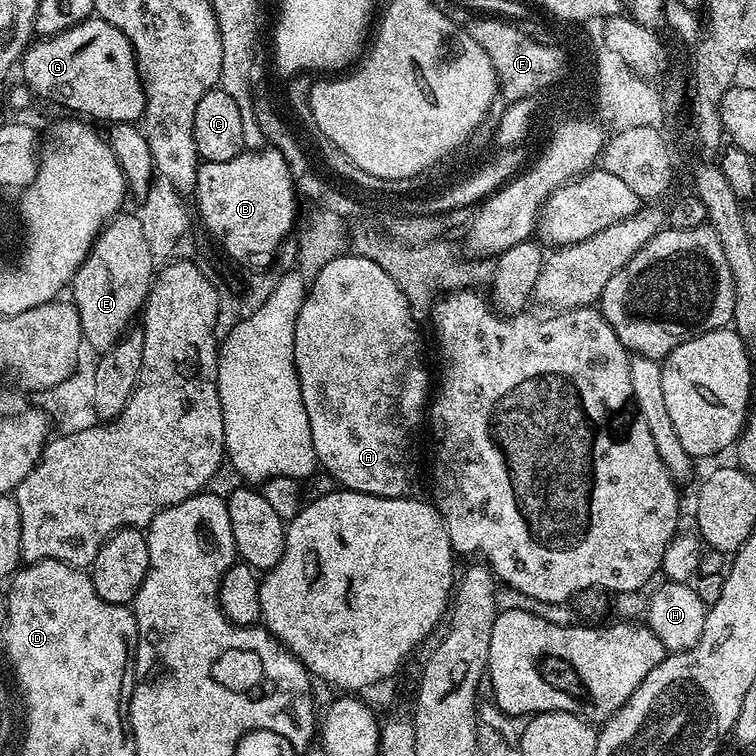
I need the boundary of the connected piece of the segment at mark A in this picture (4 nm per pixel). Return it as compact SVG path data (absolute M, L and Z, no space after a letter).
M343 254L322 267L316 280L307 289L302 310L298 310L298 318L294 326L294 362L298 382L302 390L302 402L306 406L306 418L310 418L310 434L314 438L314 450L319 467L324 468L337 480L341 489L350 492L365 492L371 496L409 495L408 487L412 484L412 468L408 465L408 439L412 431L425 419L426 405L430 400L430 384L428 388L428 372L424 369L424 344L420 341L421 325L411 314L410 306L402 292L394 284L378 263L370 258L357 254Z

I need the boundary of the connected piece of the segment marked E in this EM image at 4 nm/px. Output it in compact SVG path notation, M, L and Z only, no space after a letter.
M117 214L105 224L99 240L92 243L88 257L76 271L71 282L71 303L76 305L78 318L84 335L83 343L103 354L119 342L124 333L133 327L132 319L148 300L148 291L152 289L154 279L154 257L146 234L142 234L142 222L139 215L124 216Z

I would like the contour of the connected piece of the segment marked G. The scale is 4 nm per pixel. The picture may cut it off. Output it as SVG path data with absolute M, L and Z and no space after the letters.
M89 18L70 30L29 43L22 57L23 68L23 83L35 95L37 92L42 99L69 108L72 111L69 113L93 121L108 120L109 125L135 125L143 117L144 84L140 80L136 55L126 34L110 26L110 22Z

